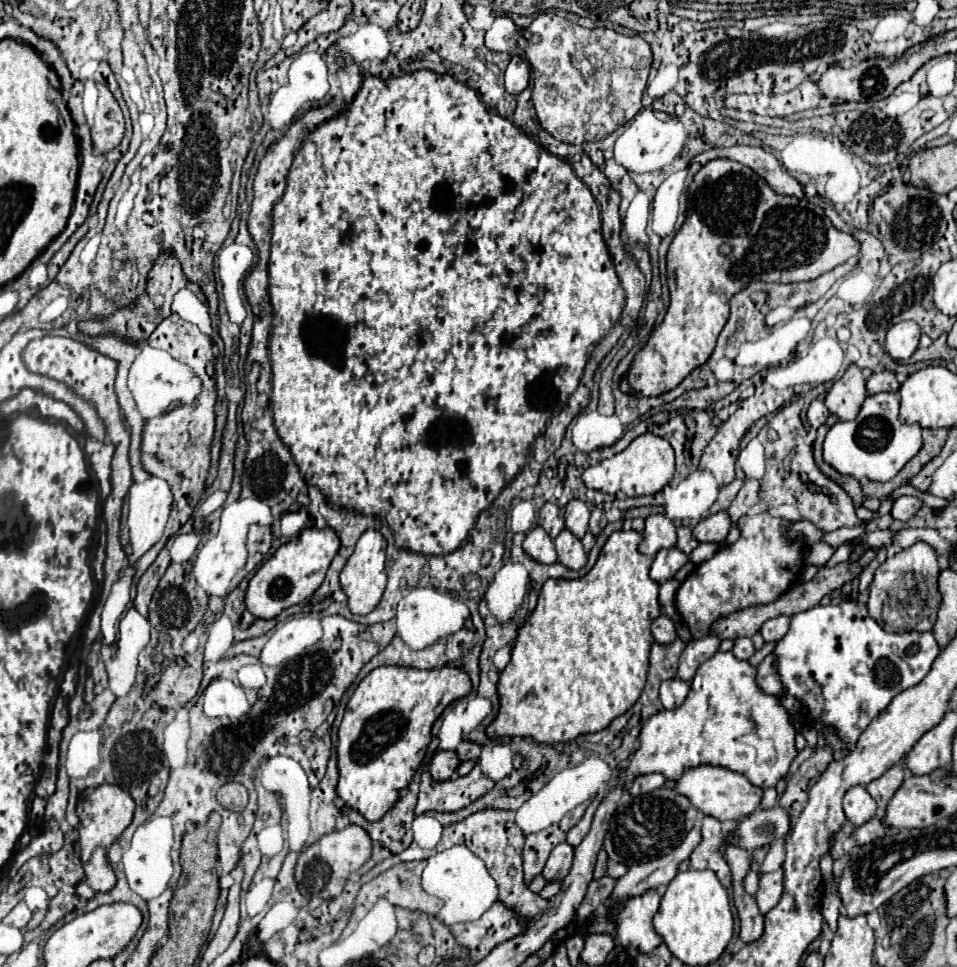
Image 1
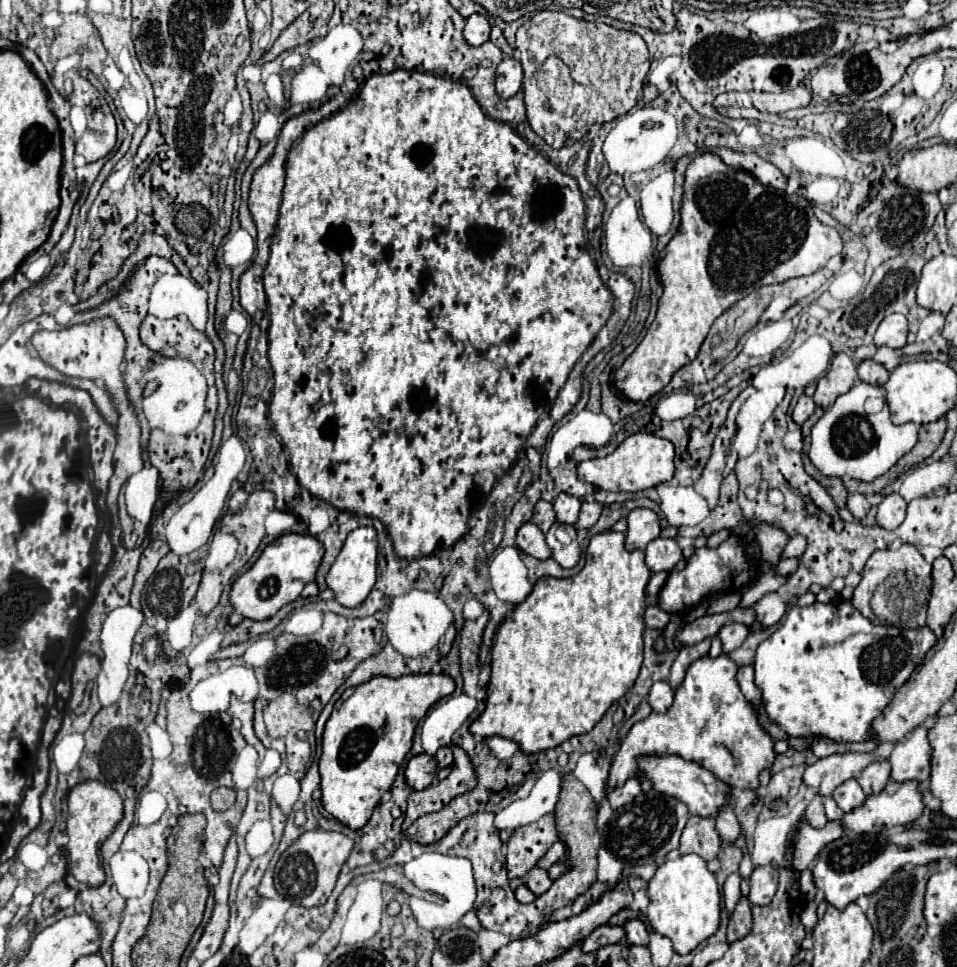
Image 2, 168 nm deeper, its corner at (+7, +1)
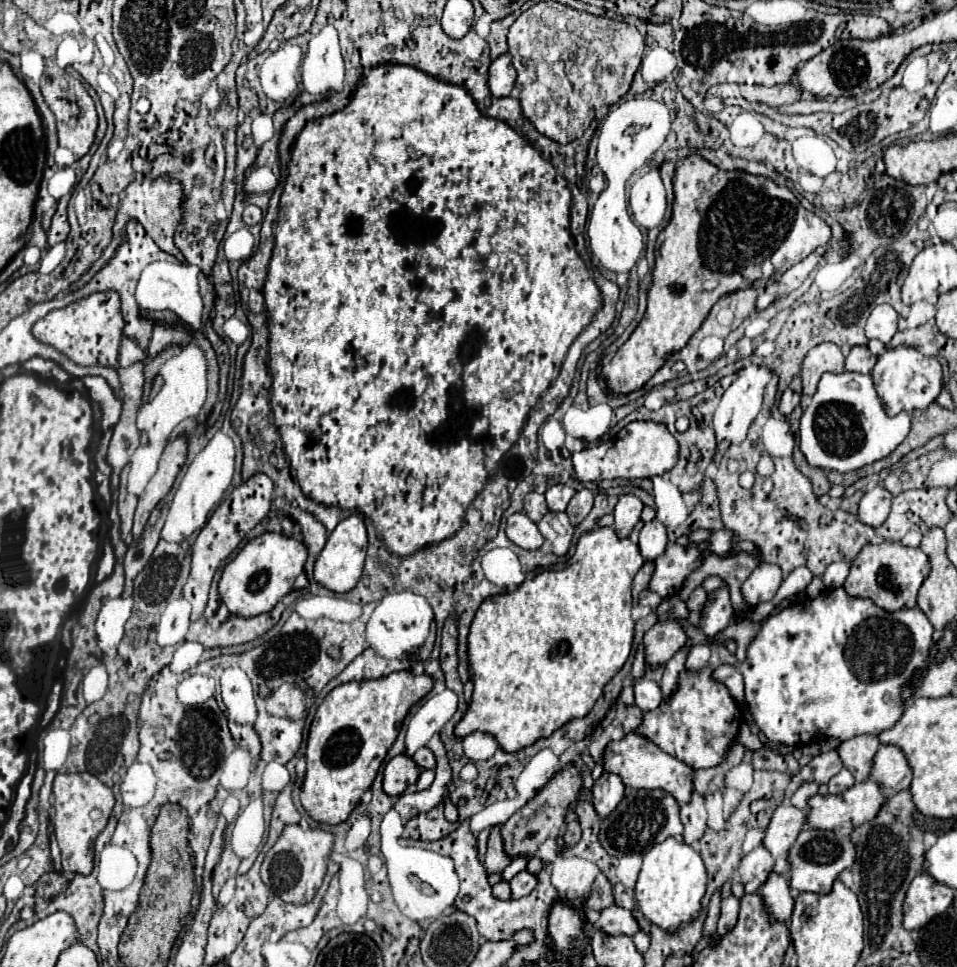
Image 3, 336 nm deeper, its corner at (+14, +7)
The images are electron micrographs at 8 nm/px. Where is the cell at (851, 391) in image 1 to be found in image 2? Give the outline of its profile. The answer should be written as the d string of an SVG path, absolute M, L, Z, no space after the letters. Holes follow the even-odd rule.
M837 353L831 359L831 367L825 377L817 381L817 391L813 395L815 405L827 409L841 393L847 393L857 381L857 365L845 353Z

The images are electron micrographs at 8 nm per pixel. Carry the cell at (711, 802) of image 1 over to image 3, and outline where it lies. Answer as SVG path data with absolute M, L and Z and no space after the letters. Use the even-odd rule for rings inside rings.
M628 733L624 739L608 743L608 747L604 749L604 771L618 773L622 777L624 785L630 785L636 789L664 789L680 805L688 803L692 797L692 791L694 791L692 769L686 763L664 753L656 743L652 743L646 737L636 735L636 733Z

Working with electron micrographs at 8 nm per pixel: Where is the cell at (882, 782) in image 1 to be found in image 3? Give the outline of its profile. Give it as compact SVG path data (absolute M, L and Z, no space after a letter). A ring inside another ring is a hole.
M858 735L840 743L838 747L840 759L844 767L854 775L856 783L862 783L870 777L878 747L880 747L880 741L876 735Z

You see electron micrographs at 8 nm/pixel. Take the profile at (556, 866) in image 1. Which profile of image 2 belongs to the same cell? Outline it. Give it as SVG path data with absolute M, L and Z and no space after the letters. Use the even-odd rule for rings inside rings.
M533 867L531 871L529 871L529 879L527 879L527 887L529 887L529 891L535 895L535 897L539 897L539 895L543 895L549 887L551 887L551 879L549 879L549 875L547 875L547 871L545 869L539 869L539 867Z

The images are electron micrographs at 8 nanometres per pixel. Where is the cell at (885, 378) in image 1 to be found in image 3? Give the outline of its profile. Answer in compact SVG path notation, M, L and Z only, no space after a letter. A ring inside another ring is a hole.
M852 347L850 355L846 357L846 371L870 375L876 365L876 357L868 351L868 347Z

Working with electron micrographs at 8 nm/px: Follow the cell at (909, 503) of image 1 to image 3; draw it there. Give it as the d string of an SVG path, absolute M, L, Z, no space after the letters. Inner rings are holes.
M876 485L872 491L864 493L864 497L860 501L858 517L862 523L866 523L870 527L880 527L890 515L890 507L892 507L890 491L882 485Z

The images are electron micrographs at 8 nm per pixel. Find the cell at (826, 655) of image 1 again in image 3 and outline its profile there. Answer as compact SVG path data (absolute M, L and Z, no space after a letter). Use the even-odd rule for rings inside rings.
M826 589L822 591L816 599L804 599L800 603L792 603L784 609L780 609L778 613L770 615L768 621L764 621L762 629L758 631L758 635L754 637L754 641L748 645L746 651L746 659L738 665L740 673L744 675L744 685L746 685L746 703L754 715L756 725L760 727L760 731L774 743L784 743L784 745L800 745L800 743L810 743L810 741L820 741L824 737L836 737L840 741L852 739L854 735L880 735L884 729L890 729L902 715L904 711L904 703L912 697L912 689L908 689L906 685L910 683L912 675L924 665L924 661L928 659L928 649L932 645L932 625L926 619L926 615L922 615L922 611L918 607L914 609L902 609L896 613L888 613L882 611L880 607L874 607L874 603L870 603L870 599L854 599L850 595L846 595L846 591L840 589Z

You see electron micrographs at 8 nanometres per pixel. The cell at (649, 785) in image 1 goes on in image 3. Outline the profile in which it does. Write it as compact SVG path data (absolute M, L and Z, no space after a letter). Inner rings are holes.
M602 773L592 787L594 809L600 817L608 817L616 805L624 799L624 783L614 773Z

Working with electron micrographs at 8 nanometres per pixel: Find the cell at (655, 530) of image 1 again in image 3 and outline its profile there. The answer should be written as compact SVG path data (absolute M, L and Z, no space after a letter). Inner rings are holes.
M622 495L618 499L616 509L614 509L614 519L616 519L614 521L614 529L616 529L616 535L620 539L630 537L632 529L640 521L642 509L644 509L644 503L638 497L634 497L634 495Z

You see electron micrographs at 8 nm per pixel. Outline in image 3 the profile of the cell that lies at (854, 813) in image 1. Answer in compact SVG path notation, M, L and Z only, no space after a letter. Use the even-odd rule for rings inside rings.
M842 769L838 775L834 775L834 777L830 779L828 791L830 791L832 795L840 795L840 793L844 793L846 789L850 789L852 785L854 785L854 777L850 775L848 769Z

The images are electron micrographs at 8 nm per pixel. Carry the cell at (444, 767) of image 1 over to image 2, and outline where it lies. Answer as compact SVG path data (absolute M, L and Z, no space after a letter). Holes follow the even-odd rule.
M421 753L421 755L415 755L407 761L407 767L405 767L405 783L415 789L415 791L421 791L425 787L429 787L433 781L435 781L435 775L437 775L437 763L431 755L427 753Z

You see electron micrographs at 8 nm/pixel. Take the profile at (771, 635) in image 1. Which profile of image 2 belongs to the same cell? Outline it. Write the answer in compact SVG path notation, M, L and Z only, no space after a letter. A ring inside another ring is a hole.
M775 591L763 595L763 597L753 605L753 609L755 609L755 613L757 613L757 619L761 621L763 627L775 625L775 623L783 617L785 607L787 607L785 601L783 601L781 595L775 593Z

